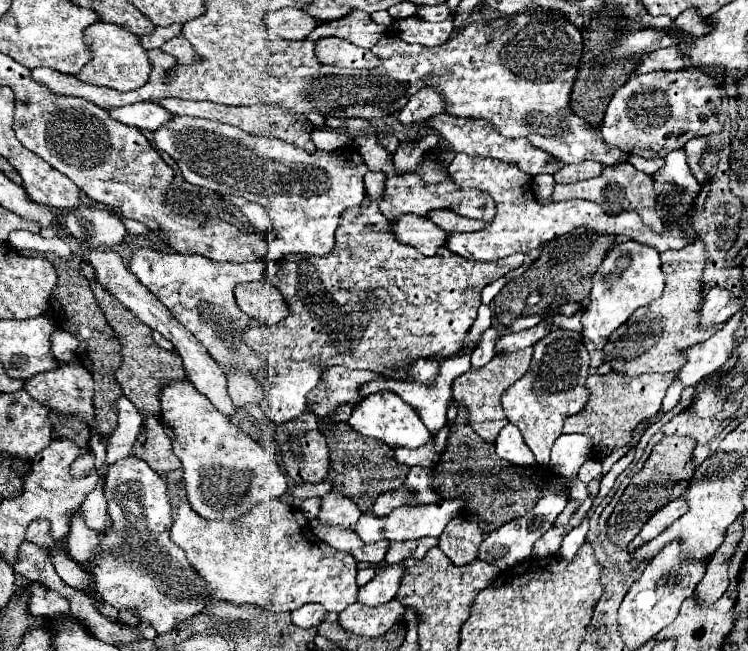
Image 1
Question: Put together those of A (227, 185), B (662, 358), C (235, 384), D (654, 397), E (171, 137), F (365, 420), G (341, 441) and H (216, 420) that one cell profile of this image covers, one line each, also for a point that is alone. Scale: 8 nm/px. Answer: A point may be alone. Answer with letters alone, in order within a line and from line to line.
A E
B
C
D
F
G
H

